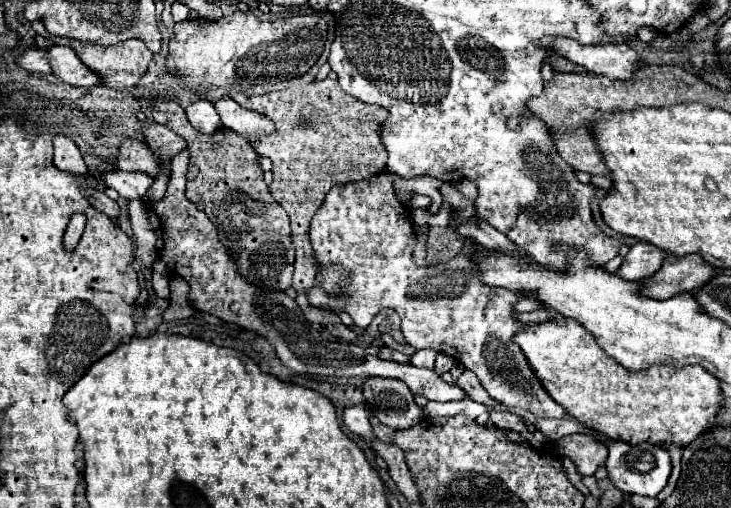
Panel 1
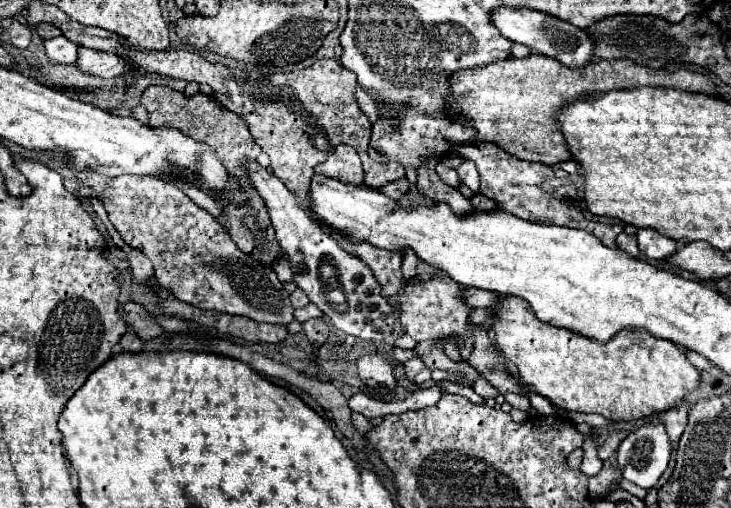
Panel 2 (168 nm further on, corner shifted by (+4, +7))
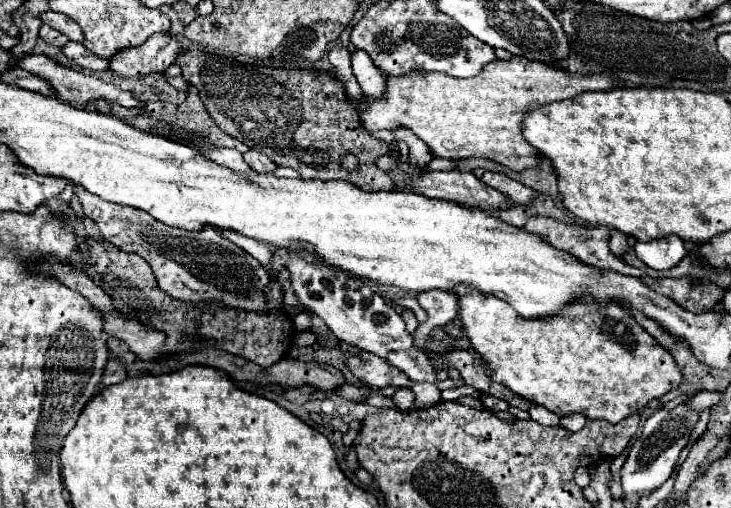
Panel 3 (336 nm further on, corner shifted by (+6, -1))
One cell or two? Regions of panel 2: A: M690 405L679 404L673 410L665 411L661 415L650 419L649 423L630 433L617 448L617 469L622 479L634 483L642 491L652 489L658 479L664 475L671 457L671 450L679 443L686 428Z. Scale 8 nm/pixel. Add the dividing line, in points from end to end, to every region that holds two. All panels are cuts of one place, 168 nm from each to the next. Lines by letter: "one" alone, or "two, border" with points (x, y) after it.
A: two, border (644, 426), (648, 423), (660, 424), (668, 436), (671, 449)

